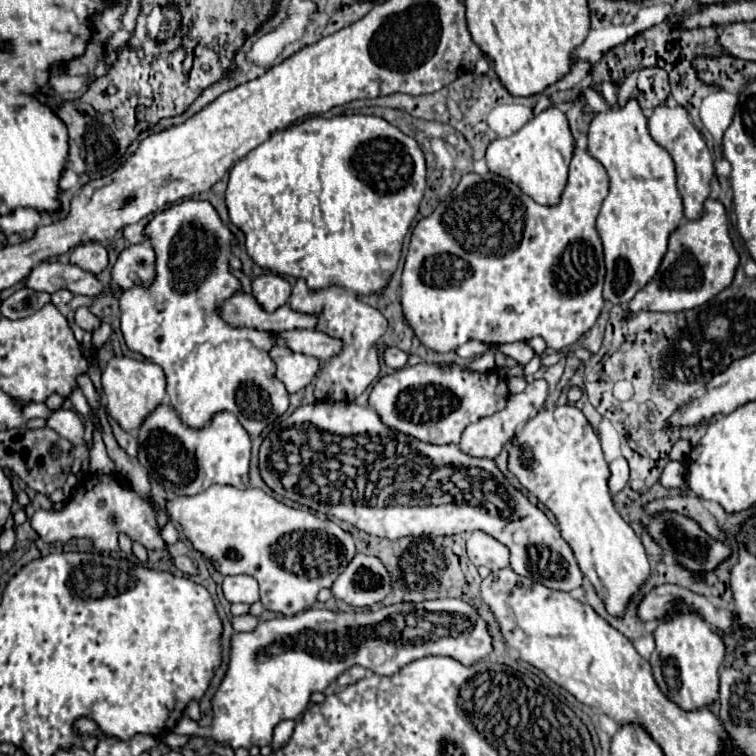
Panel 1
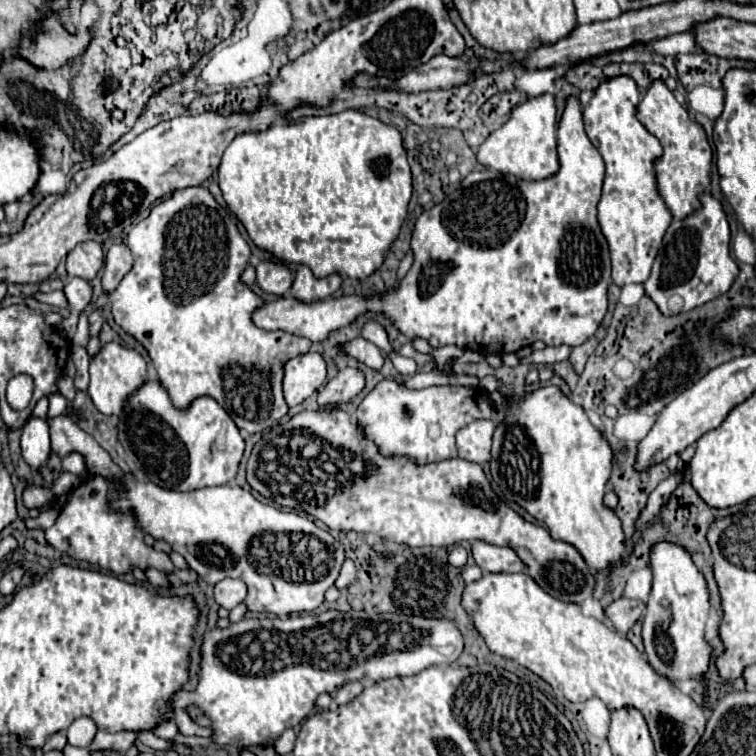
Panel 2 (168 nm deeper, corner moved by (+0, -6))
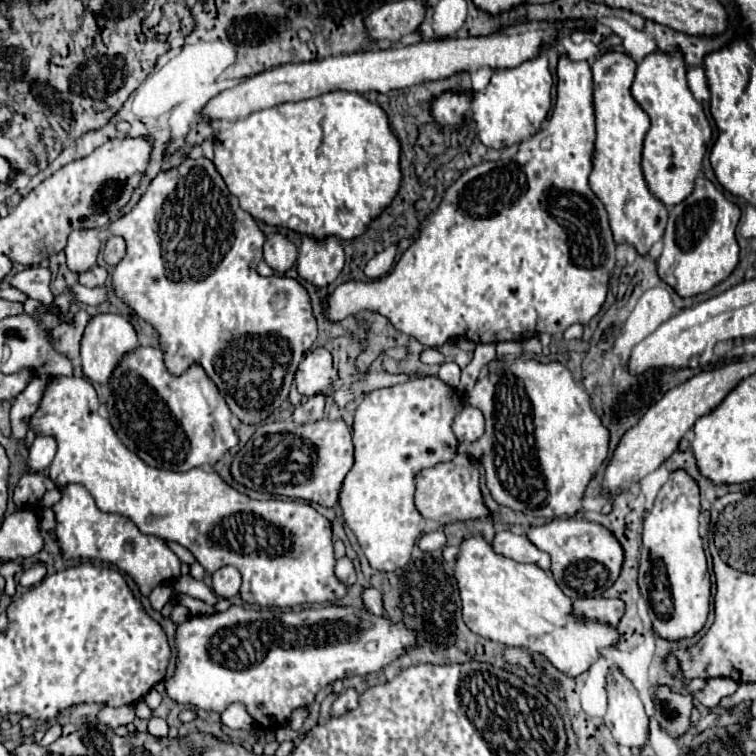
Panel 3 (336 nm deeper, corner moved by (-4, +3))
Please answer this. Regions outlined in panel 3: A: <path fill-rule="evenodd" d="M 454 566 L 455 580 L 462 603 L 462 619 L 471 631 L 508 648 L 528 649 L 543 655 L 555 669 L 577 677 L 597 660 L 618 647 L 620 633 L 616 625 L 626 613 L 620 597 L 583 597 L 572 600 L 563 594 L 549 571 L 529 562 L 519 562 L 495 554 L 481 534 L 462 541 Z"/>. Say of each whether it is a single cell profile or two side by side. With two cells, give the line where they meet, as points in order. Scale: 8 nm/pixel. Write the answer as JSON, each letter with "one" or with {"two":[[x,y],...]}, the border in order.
{"A":{"two":[[572,600],[572,610],[577,615],[608,622],[615,626]]}}

